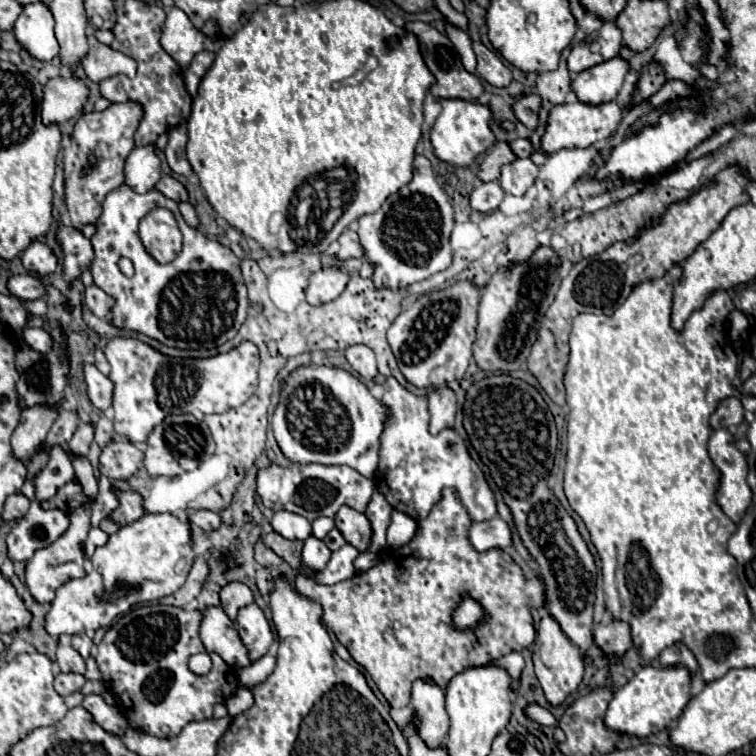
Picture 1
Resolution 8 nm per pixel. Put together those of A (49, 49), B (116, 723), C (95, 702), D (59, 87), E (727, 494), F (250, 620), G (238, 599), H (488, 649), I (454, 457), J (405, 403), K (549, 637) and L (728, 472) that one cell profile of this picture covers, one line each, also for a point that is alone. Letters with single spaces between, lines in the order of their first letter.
A
B C
D
E L
F
G
H
I J
K

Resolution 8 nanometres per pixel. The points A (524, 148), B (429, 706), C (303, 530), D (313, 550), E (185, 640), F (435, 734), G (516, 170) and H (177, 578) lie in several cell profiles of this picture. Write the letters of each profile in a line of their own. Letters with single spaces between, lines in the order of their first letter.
A
B F
C
D
E
G
H

